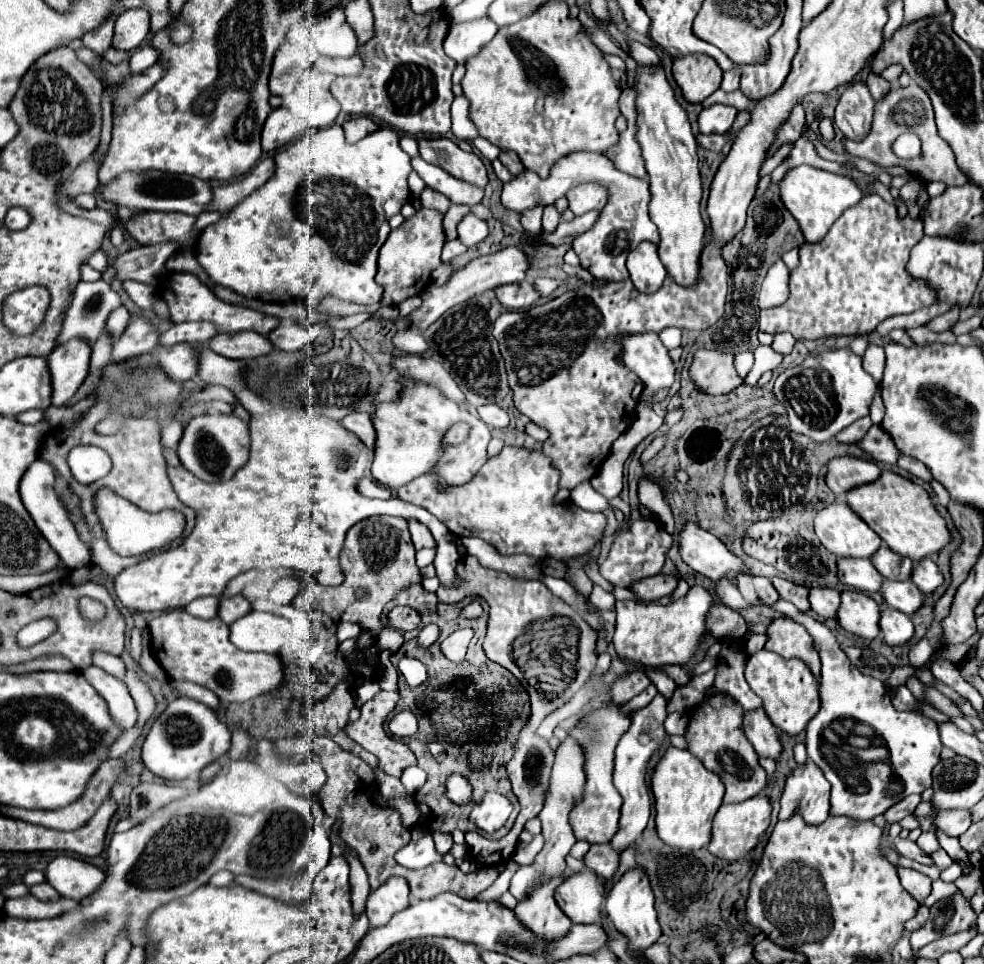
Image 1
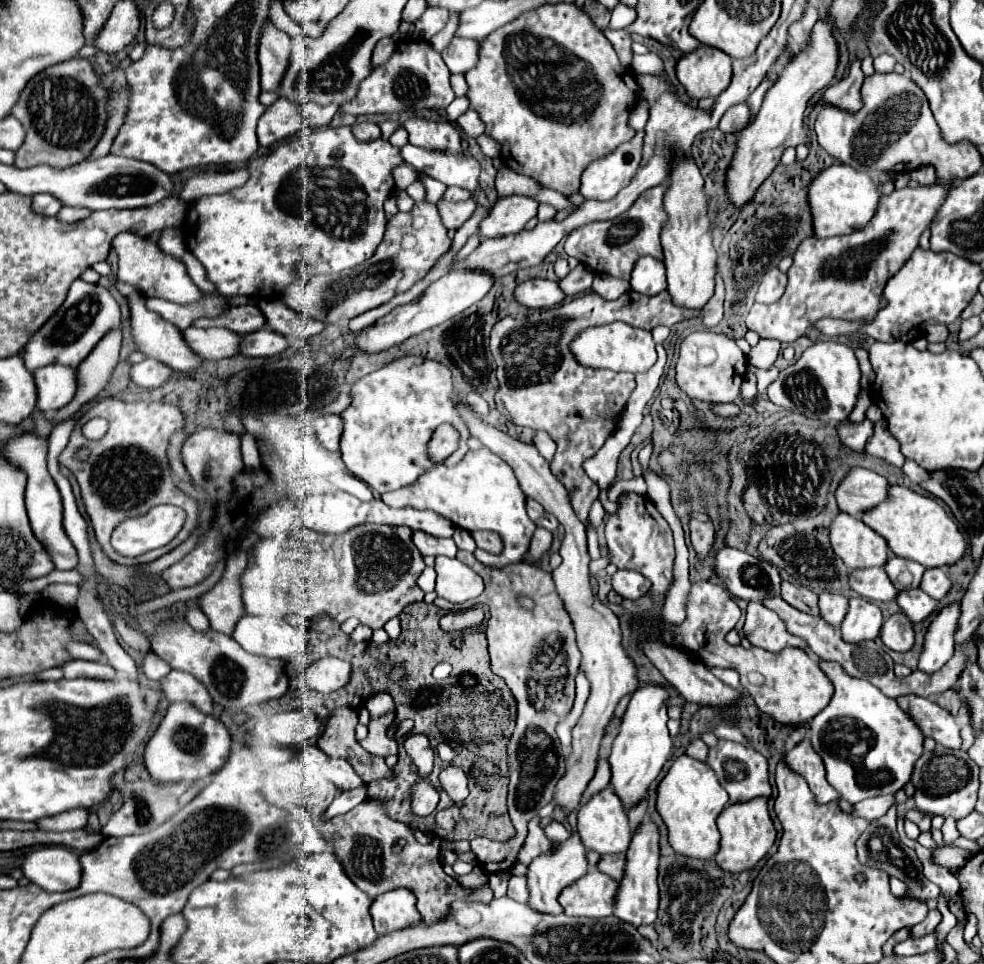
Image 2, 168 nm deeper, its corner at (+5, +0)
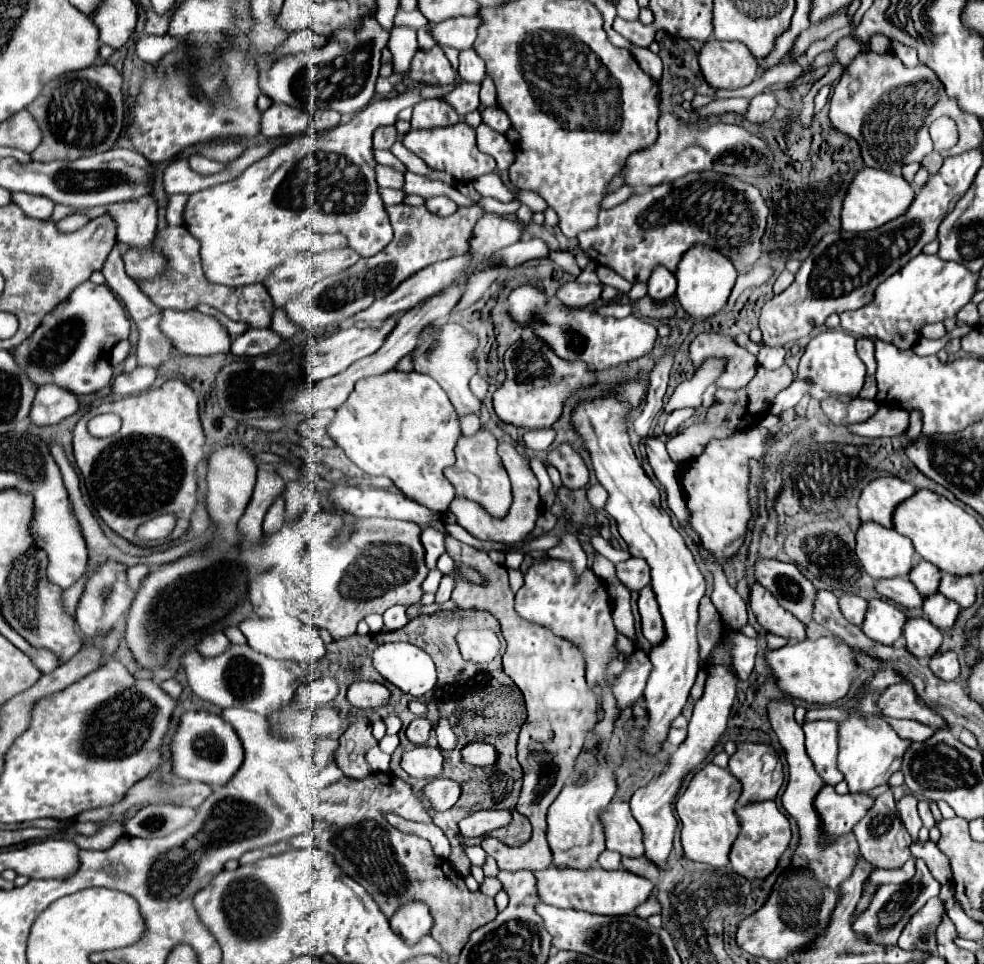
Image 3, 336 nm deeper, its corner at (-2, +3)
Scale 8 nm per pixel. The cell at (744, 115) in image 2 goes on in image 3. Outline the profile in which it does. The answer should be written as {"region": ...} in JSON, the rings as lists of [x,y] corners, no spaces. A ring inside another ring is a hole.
{"region":[[[757,94],[755,98],[751,98],[751,104],[749,104],[749,110],[745,112],[745,118],[749,122],[769,122],[775,114],[775,108],[777,108],[777,98],[775,94]]]}

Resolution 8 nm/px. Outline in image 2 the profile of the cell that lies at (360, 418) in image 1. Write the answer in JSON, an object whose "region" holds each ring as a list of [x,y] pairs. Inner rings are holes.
{"region":[[[324,413],[312,421],[318,439],[328,451],[338,451],[338,439],[342,439],[342,417],[336,413]]]}

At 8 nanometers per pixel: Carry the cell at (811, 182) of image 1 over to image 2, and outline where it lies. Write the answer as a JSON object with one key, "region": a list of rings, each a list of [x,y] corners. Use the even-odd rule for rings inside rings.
{"region":[[[834,163],[822,173],[818,173],[808,187],[808,203],[812,213],[812,227],[816,237],[832,237],[832,235],[846,235],[854,229],[860,229],[870,221],[874,209],[880,199],[880,191],[876,183],[862,171],[856,171],[850,165]]]}

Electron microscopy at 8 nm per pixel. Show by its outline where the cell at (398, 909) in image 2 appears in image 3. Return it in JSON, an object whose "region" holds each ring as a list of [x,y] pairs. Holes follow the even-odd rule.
{"region":[[[409,902],[401,906],[389,922],[391,930],[411,946],[417,944],[423,936],[427,936],[433,928],[433,918],[429,914],[429,908],[421,902]]]}

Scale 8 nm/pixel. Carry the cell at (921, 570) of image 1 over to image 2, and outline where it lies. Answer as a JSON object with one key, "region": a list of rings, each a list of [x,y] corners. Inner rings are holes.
{"region":[[[926,569],[922,583],[920,583],[920,589],[924,593],[928,593],[932,599],[942,599],[950,591],[950,585],[952,583],[950,583],[944,569]]]}

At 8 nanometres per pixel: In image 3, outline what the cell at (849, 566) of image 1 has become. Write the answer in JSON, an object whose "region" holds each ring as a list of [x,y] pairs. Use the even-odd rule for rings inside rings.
{"region":[[[891,578],[891,580],[877,580],[875,590],[893,600],[895,604],[903,608],[921,608],[923,606],[923,596],[917,592],[915,584],[909,582],[909,578]]]}

